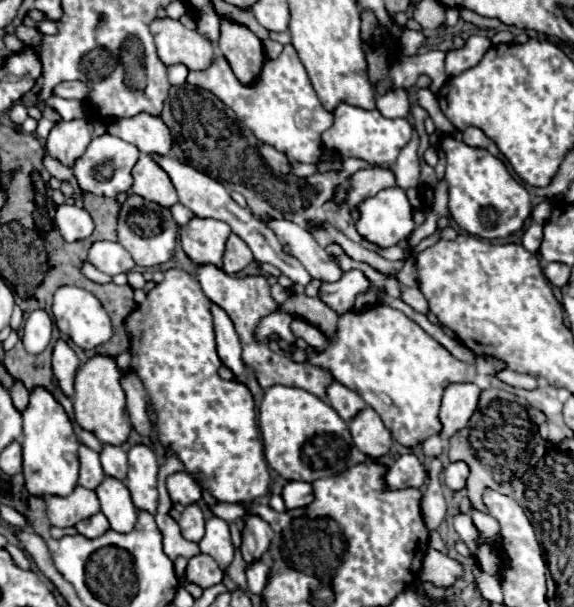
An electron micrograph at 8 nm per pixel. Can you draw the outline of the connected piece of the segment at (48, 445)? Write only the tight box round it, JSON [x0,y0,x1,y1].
[23,386,79,496]

